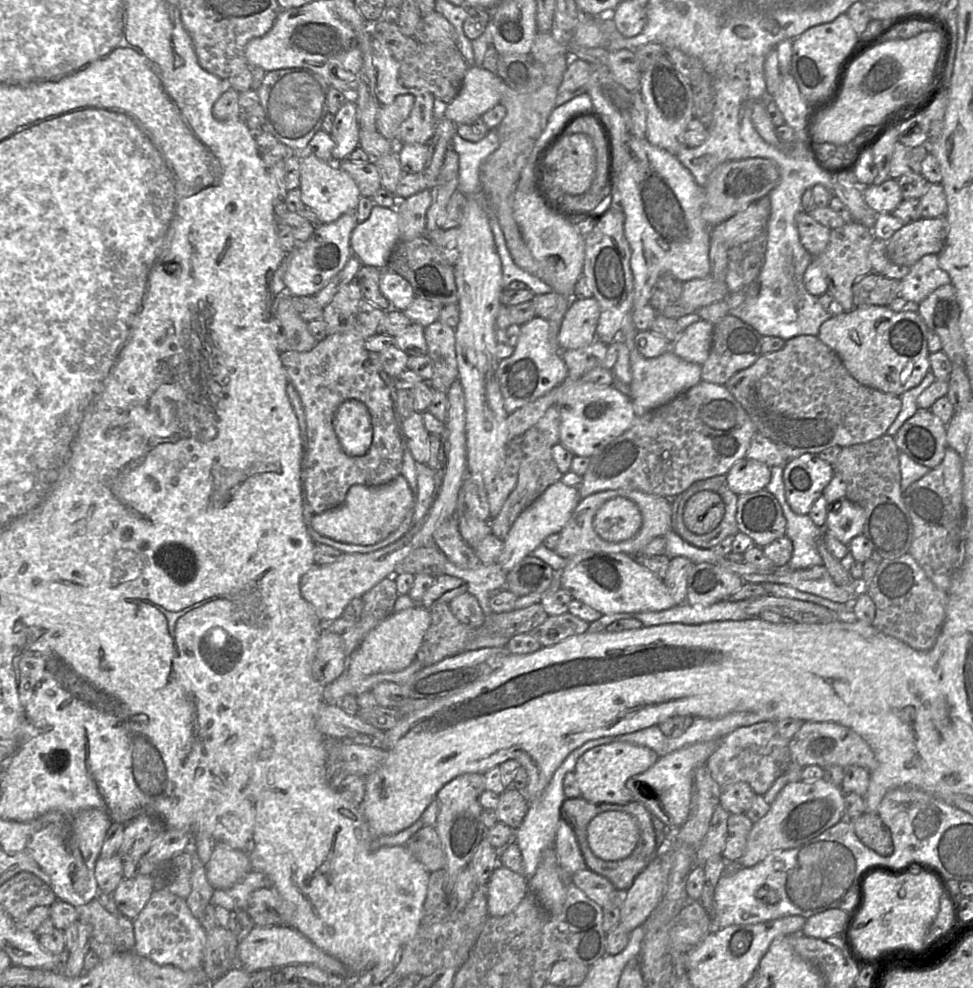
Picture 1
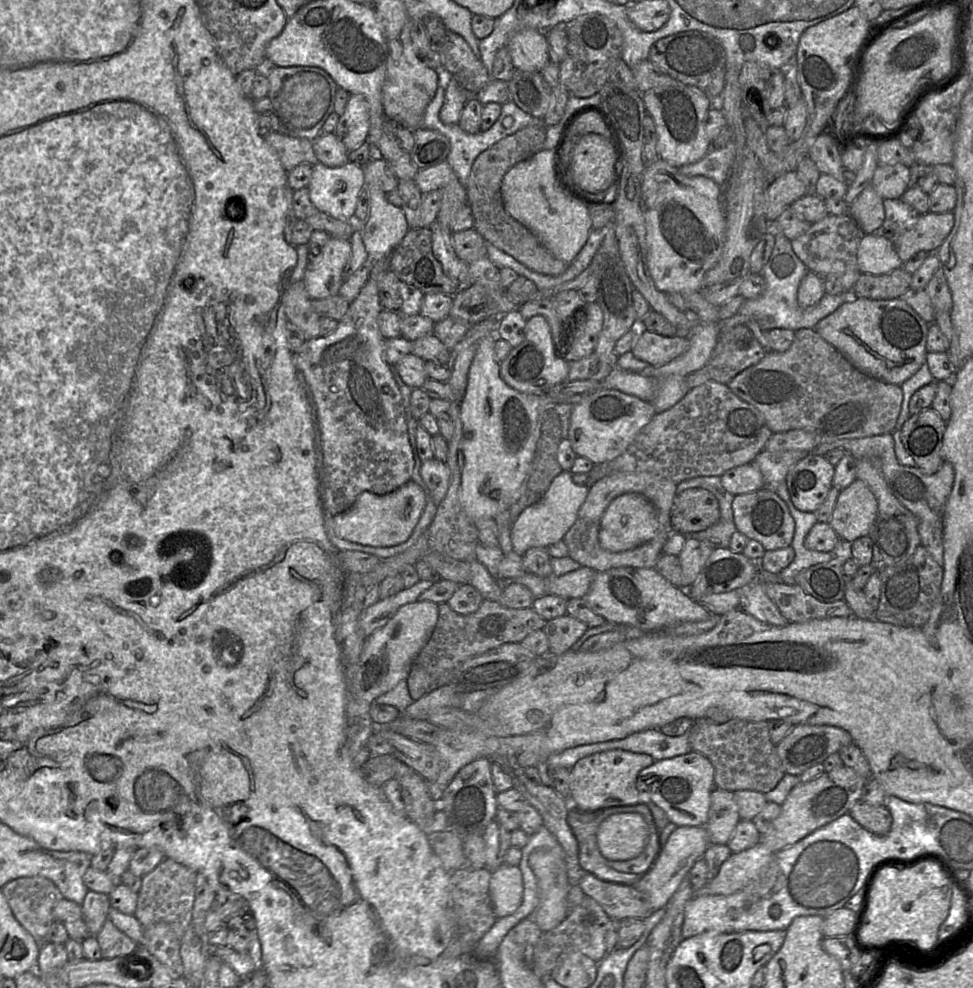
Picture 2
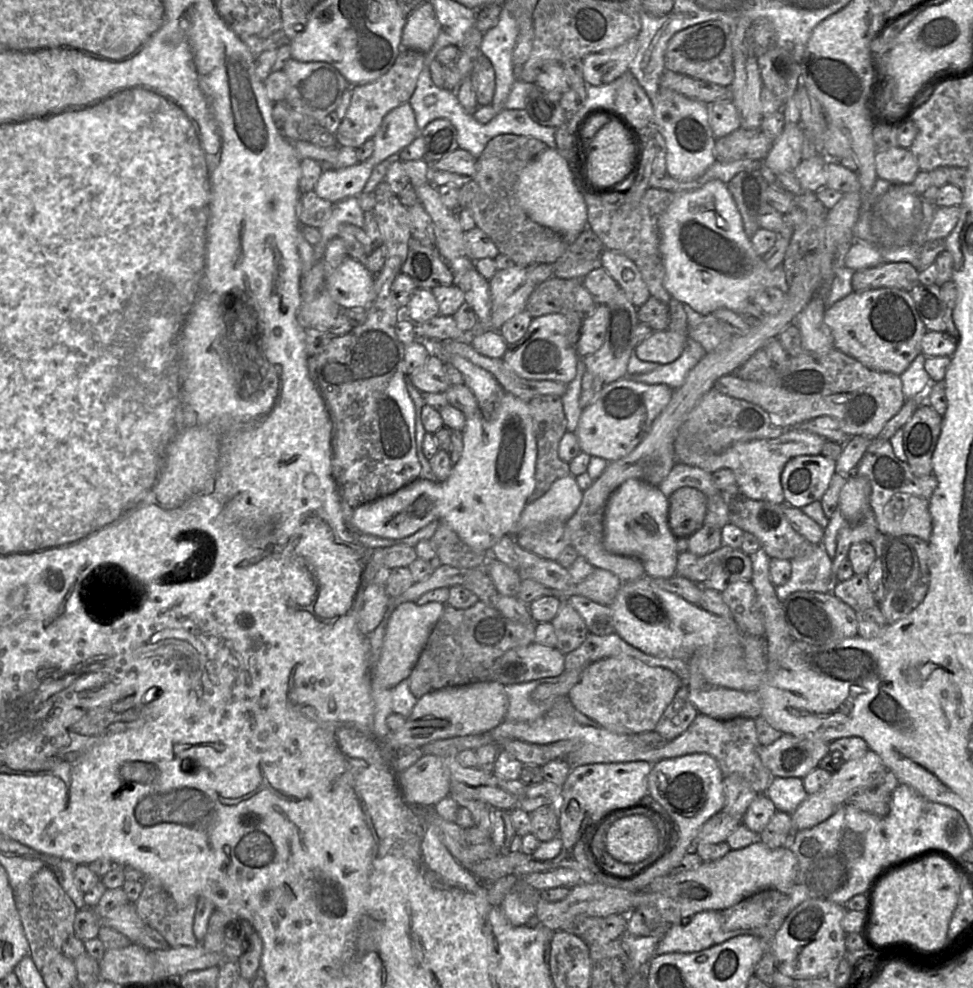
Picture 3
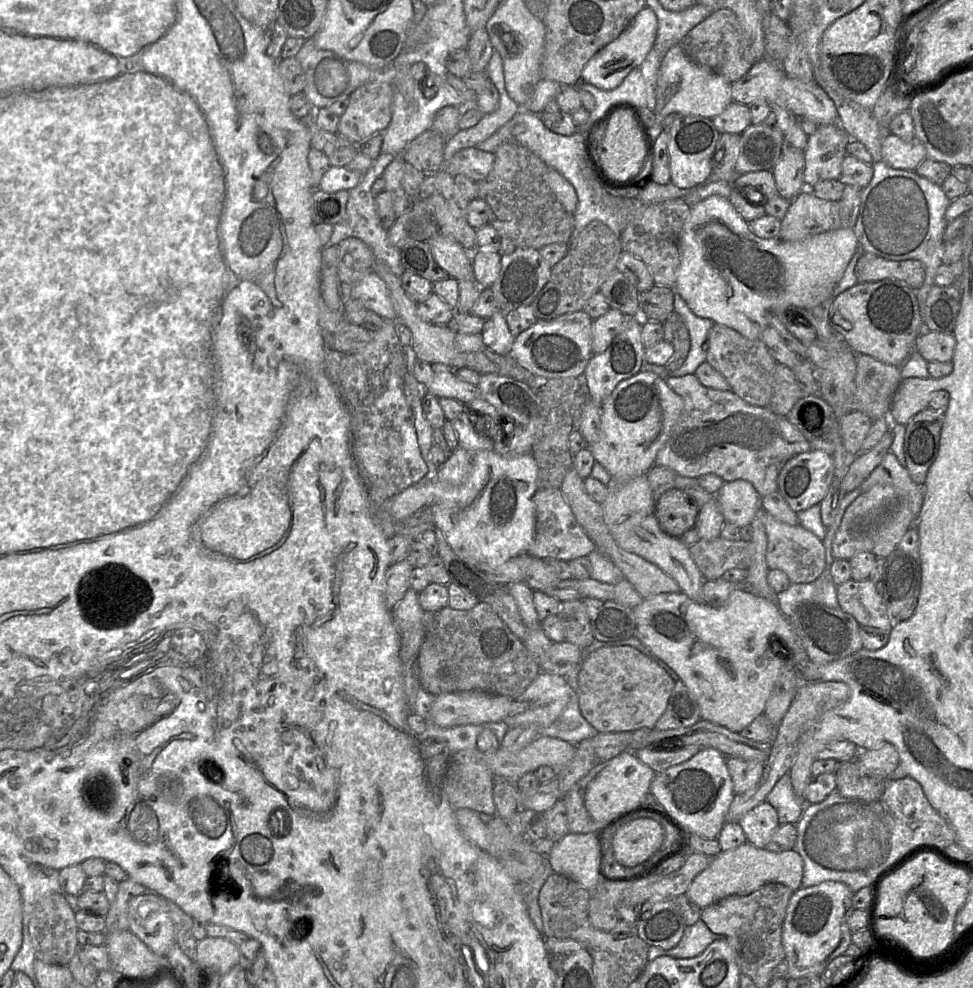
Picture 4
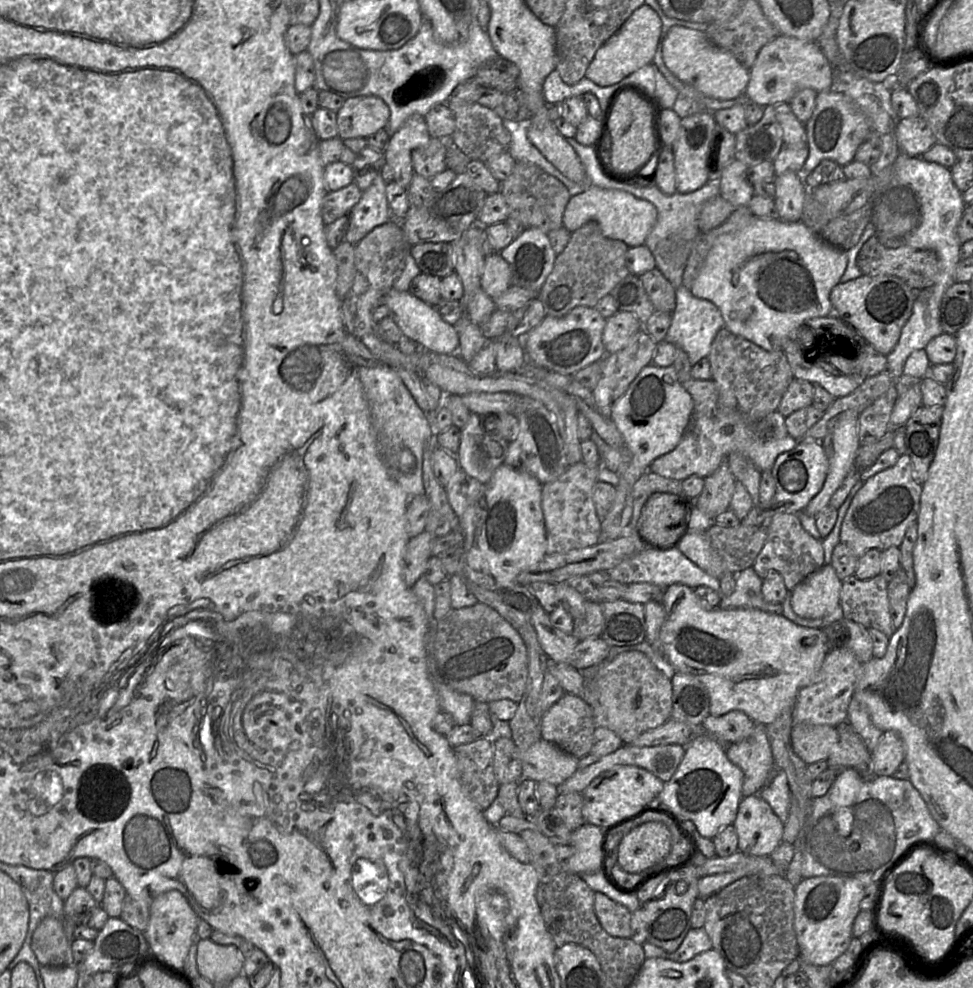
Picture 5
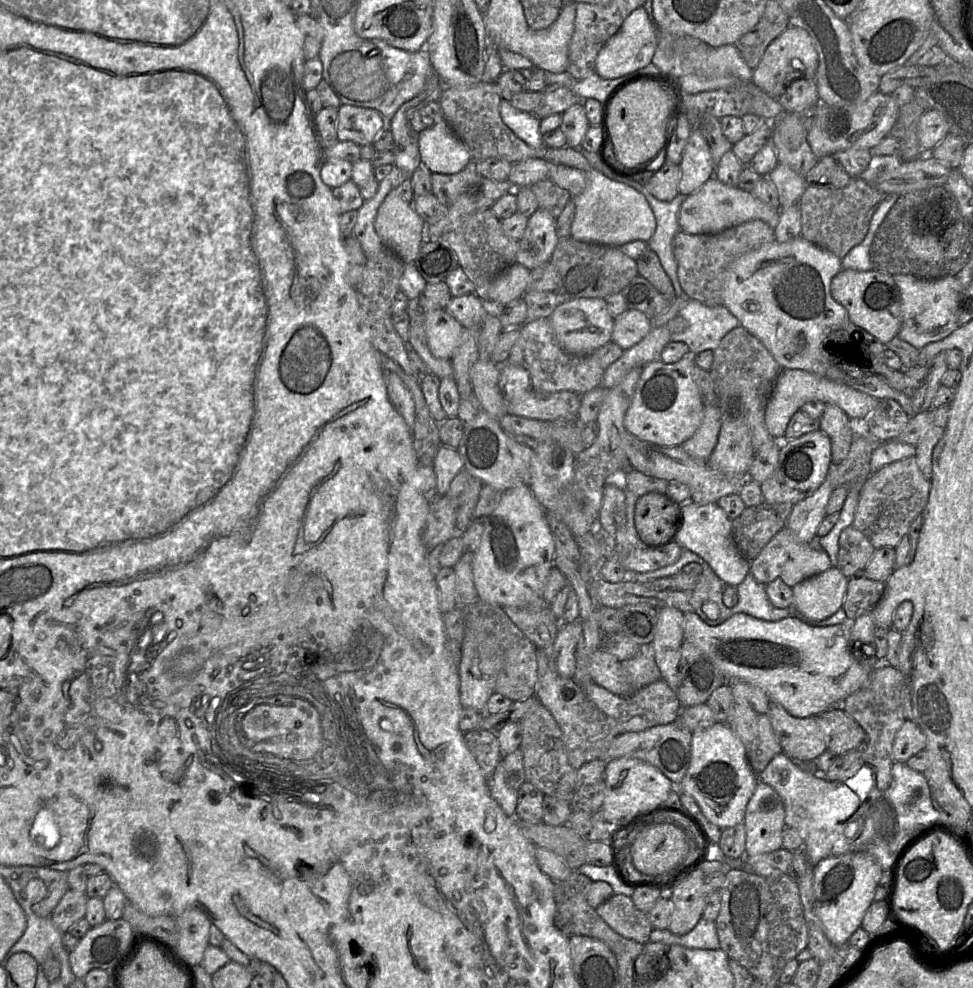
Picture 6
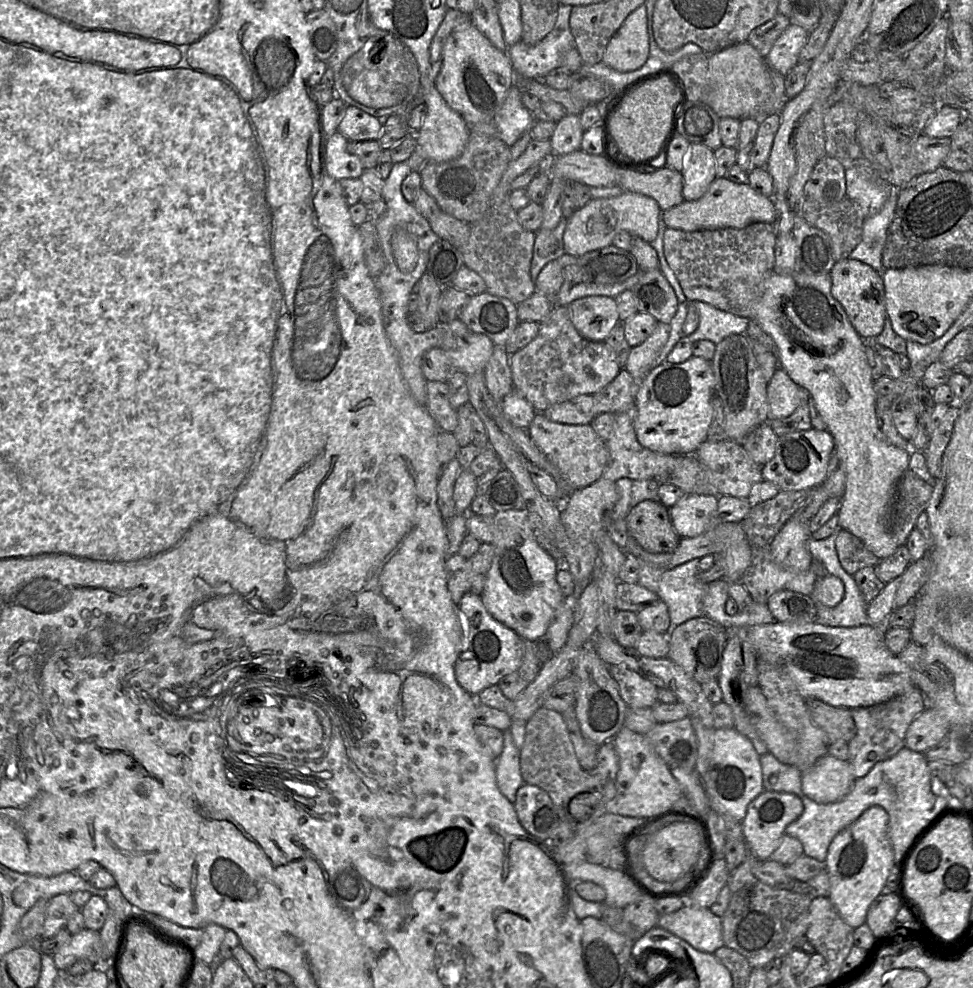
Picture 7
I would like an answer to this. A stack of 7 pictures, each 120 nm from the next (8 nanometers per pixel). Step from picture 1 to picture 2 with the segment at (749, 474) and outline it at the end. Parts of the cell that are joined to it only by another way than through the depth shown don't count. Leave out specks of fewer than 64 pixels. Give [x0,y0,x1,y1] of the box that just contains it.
[720,463,764,495]

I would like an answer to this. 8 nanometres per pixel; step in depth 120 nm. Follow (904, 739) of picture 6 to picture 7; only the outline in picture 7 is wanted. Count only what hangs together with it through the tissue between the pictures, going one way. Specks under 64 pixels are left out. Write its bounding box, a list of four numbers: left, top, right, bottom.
[904,707,950,753]

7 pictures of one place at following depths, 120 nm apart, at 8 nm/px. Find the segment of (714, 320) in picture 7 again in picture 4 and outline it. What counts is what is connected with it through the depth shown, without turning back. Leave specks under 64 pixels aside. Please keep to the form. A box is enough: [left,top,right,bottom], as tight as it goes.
[670,292,714,376]

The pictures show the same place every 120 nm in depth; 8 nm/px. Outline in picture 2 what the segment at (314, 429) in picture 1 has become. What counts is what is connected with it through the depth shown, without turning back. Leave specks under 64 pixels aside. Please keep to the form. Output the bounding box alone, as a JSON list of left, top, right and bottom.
[292,259,415,518]

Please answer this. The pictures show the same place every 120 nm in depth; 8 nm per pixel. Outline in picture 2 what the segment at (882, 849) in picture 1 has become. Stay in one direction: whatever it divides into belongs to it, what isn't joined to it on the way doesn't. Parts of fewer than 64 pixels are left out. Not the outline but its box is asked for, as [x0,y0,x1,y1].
[849,801,892,835]

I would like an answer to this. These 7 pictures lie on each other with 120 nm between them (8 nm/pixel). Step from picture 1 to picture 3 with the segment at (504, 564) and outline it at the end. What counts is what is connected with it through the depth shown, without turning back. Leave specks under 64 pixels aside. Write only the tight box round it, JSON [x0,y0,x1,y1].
[515,475,583,533]

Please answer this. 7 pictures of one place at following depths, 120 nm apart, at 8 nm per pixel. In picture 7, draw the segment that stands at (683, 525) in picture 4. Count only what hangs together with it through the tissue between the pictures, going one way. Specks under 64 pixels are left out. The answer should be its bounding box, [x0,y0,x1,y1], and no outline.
[625,500,681,553]

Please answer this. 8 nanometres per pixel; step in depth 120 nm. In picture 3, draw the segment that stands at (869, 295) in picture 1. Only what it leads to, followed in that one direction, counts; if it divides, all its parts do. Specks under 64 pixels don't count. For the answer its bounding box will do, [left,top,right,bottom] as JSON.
[851,262,919,292]

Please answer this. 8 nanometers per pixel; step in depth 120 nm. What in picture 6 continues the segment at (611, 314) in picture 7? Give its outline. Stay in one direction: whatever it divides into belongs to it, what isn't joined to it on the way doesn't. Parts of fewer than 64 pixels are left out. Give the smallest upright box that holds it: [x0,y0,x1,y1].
[548,298,614,355]

